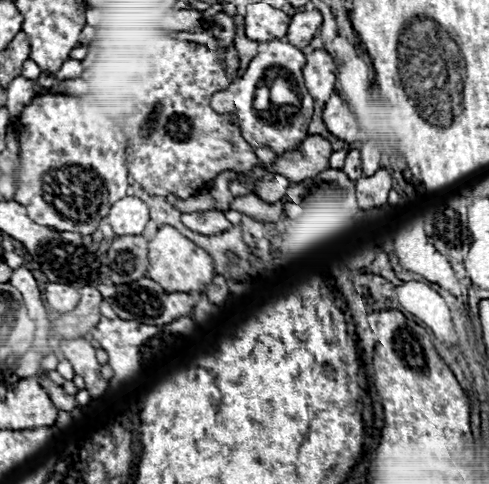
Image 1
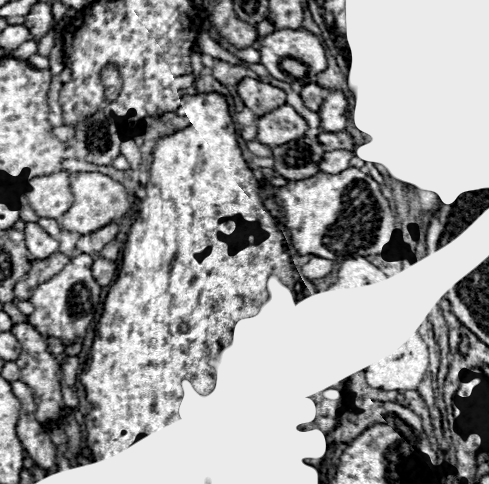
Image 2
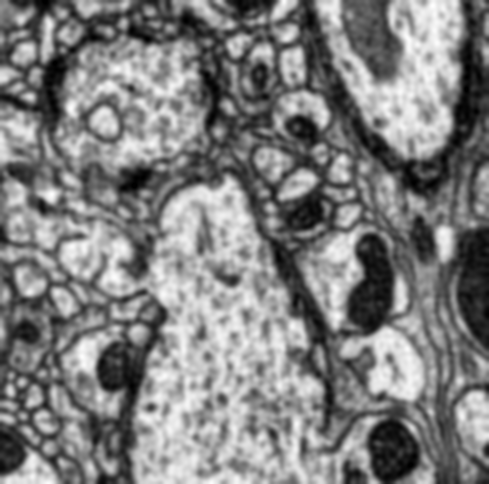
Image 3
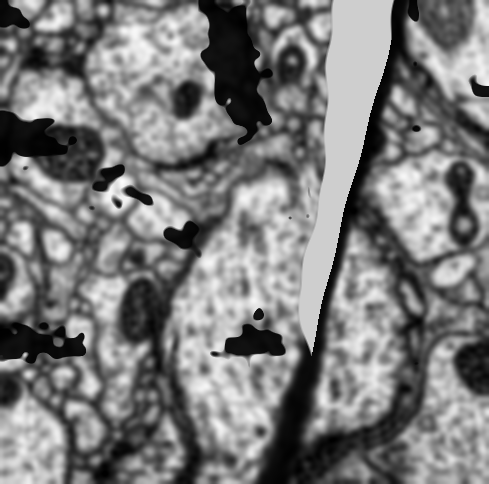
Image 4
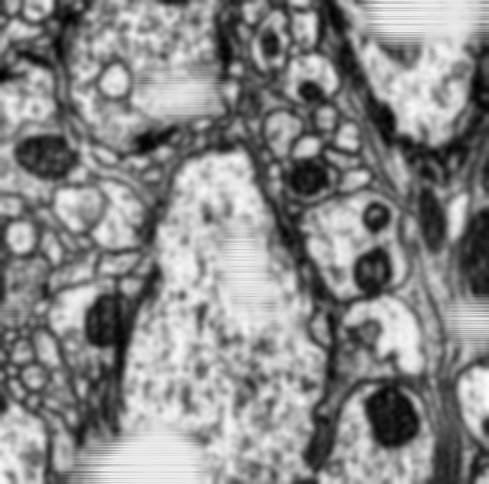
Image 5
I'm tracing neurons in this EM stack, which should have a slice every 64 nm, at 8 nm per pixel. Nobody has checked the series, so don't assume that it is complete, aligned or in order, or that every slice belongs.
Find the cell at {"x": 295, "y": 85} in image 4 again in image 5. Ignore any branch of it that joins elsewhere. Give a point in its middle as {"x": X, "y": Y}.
{"x": 268, "y": 50}

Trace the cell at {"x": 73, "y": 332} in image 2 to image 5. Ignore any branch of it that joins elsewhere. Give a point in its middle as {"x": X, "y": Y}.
{"x": 88, "y": 319}

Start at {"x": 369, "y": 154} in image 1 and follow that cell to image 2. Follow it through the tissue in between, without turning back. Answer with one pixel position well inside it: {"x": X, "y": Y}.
{"x": 334, "y": 115}

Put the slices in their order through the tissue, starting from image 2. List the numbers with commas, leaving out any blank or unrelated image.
2, 3, 5, 4, 1

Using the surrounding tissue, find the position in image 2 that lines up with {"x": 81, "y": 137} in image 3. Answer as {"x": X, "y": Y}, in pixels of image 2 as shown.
{"x": 87, "y": 94}

